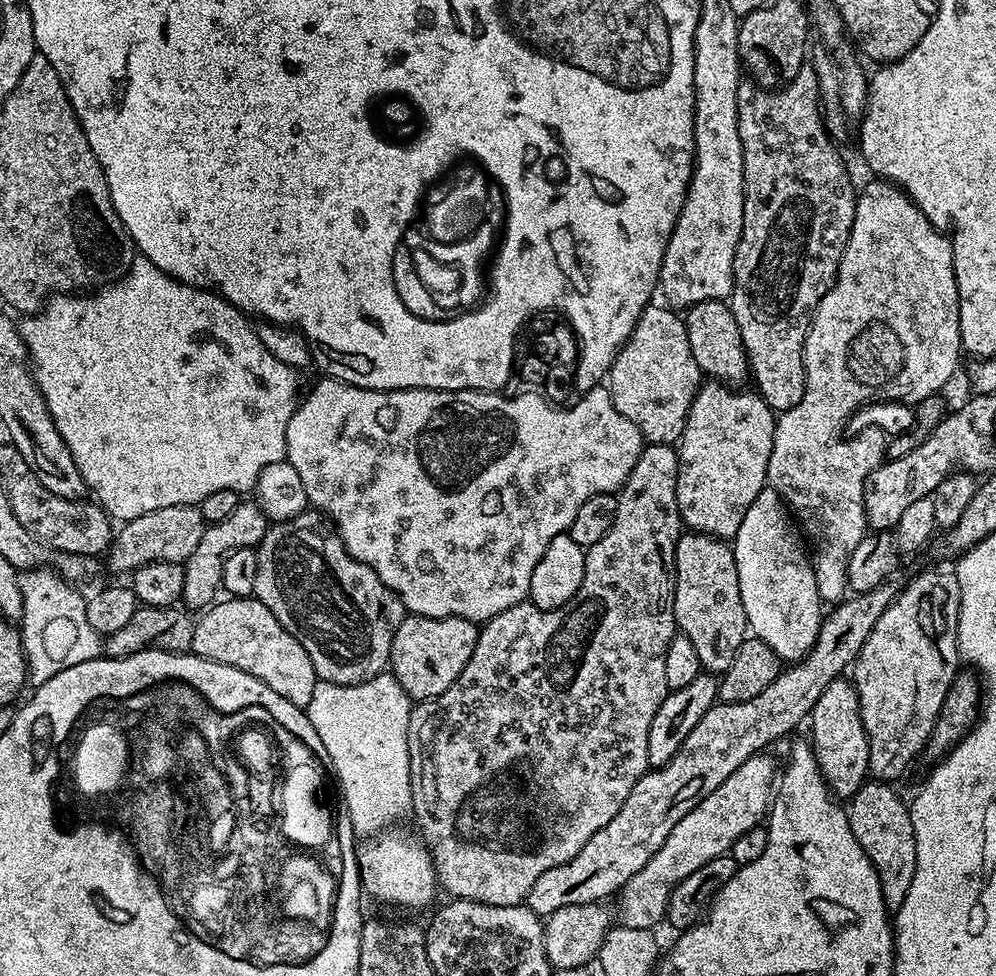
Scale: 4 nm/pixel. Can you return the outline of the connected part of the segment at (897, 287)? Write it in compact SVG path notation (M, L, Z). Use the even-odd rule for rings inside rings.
M872 178L863 189L859 189L854 210L854 226L850 230L850 238L846 242L846 250L842 254L842 262L838 266L836 282L832 289L818 302L816 312L812 315L812 324L808 327L806 342L804 343L804 373L806 374L806 390L802 394L802 402L790 410L779 413L776 418L776 429L772 435L772 449L768 463L767 487L774 489L781 500L790 509L791 515L798 521L798 528L806 537L807 547L810 549L810 559L814 570L814 582L818 586L821 601L839 602L845 599L848 587L848 567L850 554L862 542L862 538L869 531L868 515L864 509L864 485L869 474L880 467L886 459L886 448L878 441L868 441L867 438L848 438L840 440L845 431L845 423L854 413L864 405L875 404L877 401L900 401L903 404L915 406L926 398L937 395L952 380L956 367L960 364L960 299L958 298L958 282L954 278L954 258L952 257L951 239L941 229L935 228L925 218L922 210L917 206L903 188L891 184L888 180Z

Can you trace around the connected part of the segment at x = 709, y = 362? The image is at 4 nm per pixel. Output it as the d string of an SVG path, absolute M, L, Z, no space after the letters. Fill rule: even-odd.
M707 300L698 302L687 309L683 317L686 334L690 338L690 351L694 354L694 362L698 362L701 373L716 382L729 386L740 386L750 376L748 355L742 342L742 330L738 330L738 322L734 318L731 307L723 300Z

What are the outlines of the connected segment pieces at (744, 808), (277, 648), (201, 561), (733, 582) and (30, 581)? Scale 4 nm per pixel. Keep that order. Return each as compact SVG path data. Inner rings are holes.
M757 754L746 758L746 762L742 762L742 766L738 766L738 770L734 770L734 774L730 774L730 778L726 778L726 782L722 782L722 786L718 786L718 790L714 790L714 794L706 794L706 798L702 798L702 802L698 802L698 806L694 810L690 810L690 814L686 814L686 818L682 818L682 822L678 822L678 826L674 826L674 830L670 830L670 834L666 834L666 842L662 842L662 846L658 846L654 858L650 858L650 862L646 862L646 866L642 866L642 870L638 870L638 874L634 874L634 878L630 878L630 882L626 882L620 889L618 893L618 901L620 900L619 923L637 930L648 928L652 930L656 928L655 924L663 925L668 915L668 899L674 886L678 886L678 882L682 882L682 878L694 874L694 870L706 866L706 862L731 853L734 842L738 842L738 838L742 838L742 834L746 834L746 830L757 827L767 817L777 776L778 764L776 768L775 762L768 757L768 754Z
M252 596L222 600L199 613L200 620L198 616L194 623L191 655L246 670L246 674L254 674L254 678L266 682L274 694L282 694L286 702L307 709L310 698L314 698L318 677L314 662L310 662L310 654L306 654L302 642L298 642L298 638L294 638L294 634L270 614L270 610L266 610L262 601Z
M252 498L241 499L240 505L236 507L234 514L230 514L230 518L222 518L222 522L217 524L208 524L202 534L202 539L198 541L198 547L194 550L194 554L190 554L190 558L183 563L183 603L185 605L188 603L189 609L207 609L217 599L216 592L221 591L220 583L222 582L224 559L230 554L234 554L234 550L239 548L256 548L262 542L269 527L270 521L267 514Z
M685 531L681 535L680 541L676 543L676 593L674 594L674 618L676 619L677 629L686 638L690 638L694 650L698 653L698 662L701 669L708 674L722 674L730 666L730 662L734 662L734 654L738 654L738 646L742 646L742 642L749 635L748 619L746 618L746 610L742 606L742 590L738 586L738 566L736 559L732 553L731 543L725 542L714 536L707 536L705 532Z
M30 568L20 572L20 589L22 616L18 631L28 662L27 679L33 685L50 682L54 674L62 674L62 670L70 670L78 662L90 662L101 655L102 637L86 619L86 599L67 580L51 568Z

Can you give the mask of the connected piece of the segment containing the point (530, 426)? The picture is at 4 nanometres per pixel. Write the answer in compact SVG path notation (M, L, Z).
M320 378L309 390L308 397L297 403L290 426L286 426L286 460L298 470L309 505L332 521L350 555L370 566L411 615L439 620L457 616L483 622L502 614L502 610L510 610L510 606L525 603L534 566L538 566L538 558L546 554L546 546L550 546L554 538L567 533L570 522L574 522L586 498L603 492L619 493L630 470L634 470L634 462L638 462L638 454L642 454L646 443L644 435L634 422L630 422L630 418L622 418L622 414L618 414L607 387L591 388L579 397L581 400L573 408L557 406L531 390L524 390L521 396L504 395L500 392L436 392L432 388L383 392L359 388L341 380Z

